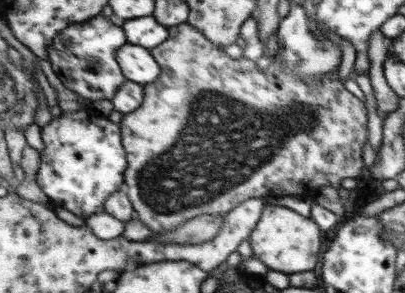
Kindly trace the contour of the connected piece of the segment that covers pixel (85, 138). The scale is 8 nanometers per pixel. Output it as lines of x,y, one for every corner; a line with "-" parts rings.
77,112
77,116
61,114
54,118
41,133
46,147
41,152
36,188
45,191
56,206
70,210
82,219
105,213
109,197
125,186
130,165
122,125

